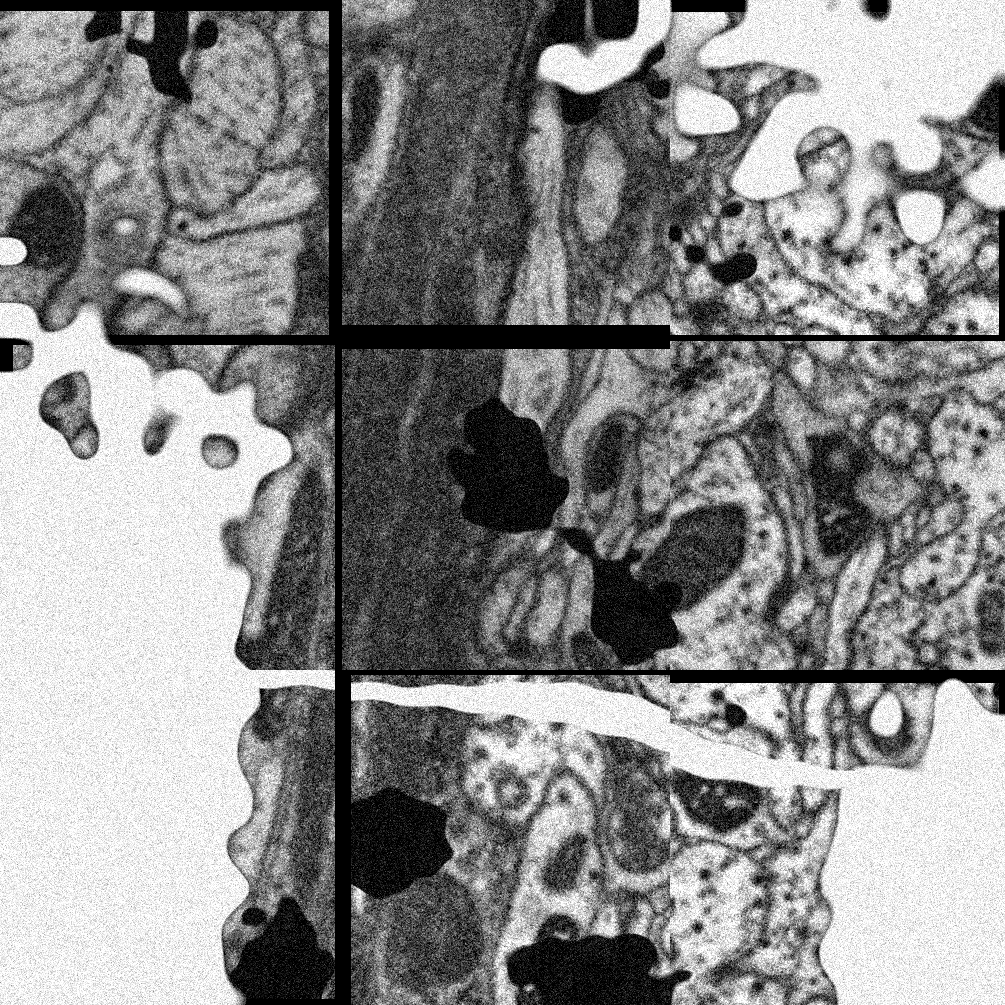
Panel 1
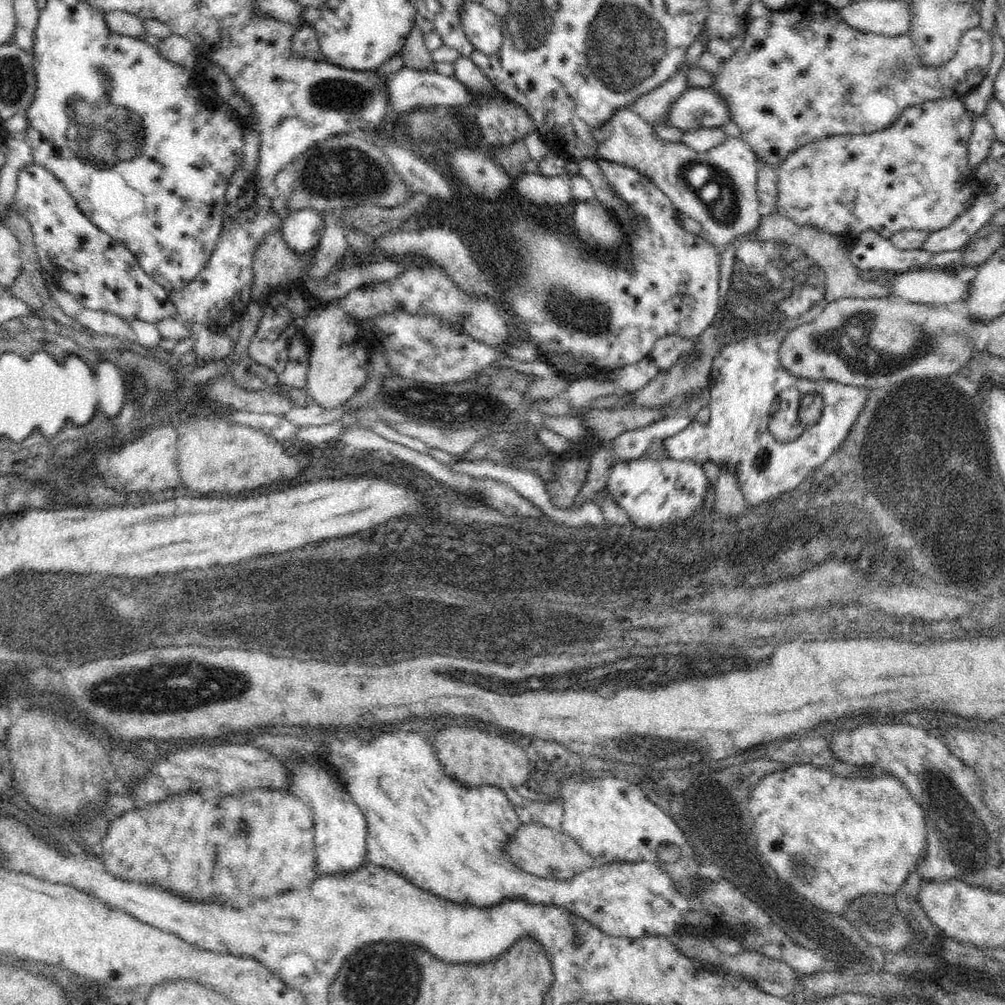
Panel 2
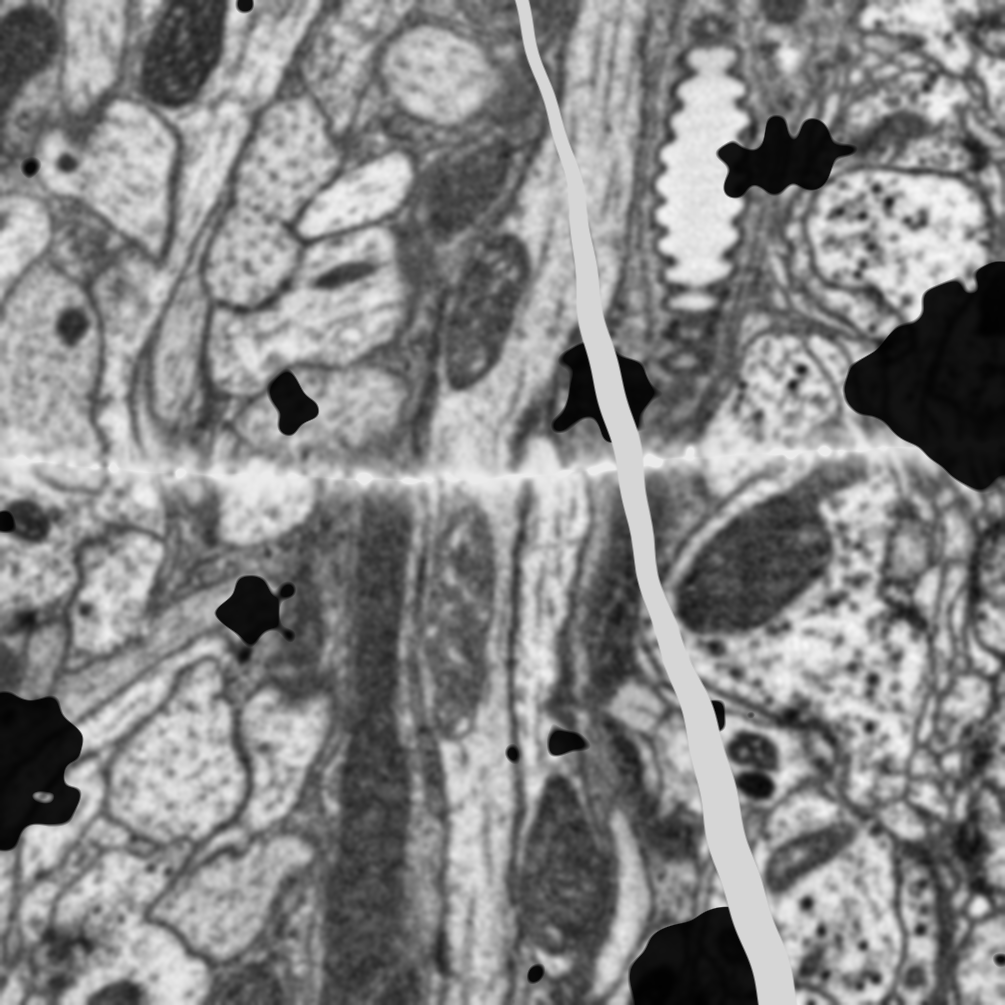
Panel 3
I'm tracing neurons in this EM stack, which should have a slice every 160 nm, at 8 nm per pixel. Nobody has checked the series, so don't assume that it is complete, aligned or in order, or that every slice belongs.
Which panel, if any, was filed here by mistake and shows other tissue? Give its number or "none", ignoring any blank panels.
none

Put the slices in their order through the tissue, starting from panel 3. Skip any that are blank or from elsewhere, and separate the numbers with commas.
3, 1, 2

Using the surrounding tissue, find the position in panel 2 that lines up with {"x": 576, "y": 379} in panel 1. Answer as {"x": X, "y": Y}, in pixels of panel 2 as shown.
{"x": 377, "y": 447}

